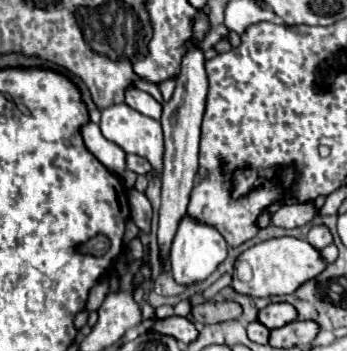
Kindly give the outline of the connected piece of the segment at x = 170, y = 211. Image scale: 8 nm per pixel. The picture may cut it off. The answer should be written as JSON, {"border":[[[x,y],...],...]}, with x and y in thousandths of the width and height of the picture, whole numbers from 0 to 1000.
{"border":[[[545,140],[539,157],[527,162],[522,179],[522,214],[510,219],[504,265],[493,288],[470,288],[464,262],[452,242],[424,236],[412,228],[383,234],[383,248],[395,248],[435,268],[470,299],[464,328],[464,362],[476,379],[476,481],[470,481],[470,538],[464,538],[464,601],[458,601],[458,704],[464,704],[464,732],[476,738],[470,772],[487,772],[487,704],[504,675],[516,624],[539,607],[539,578],[545,578],[545,550],[556,538],[562,493],[568,493],[568,453],[573,453],[573,410],[579,387],[579,350],[591,316],[591,276],[597,276],[597,214],[591,214],[591,162],[579,145]]]}

